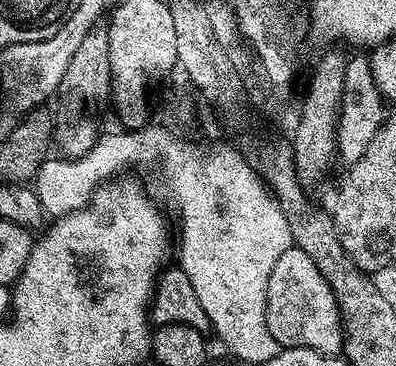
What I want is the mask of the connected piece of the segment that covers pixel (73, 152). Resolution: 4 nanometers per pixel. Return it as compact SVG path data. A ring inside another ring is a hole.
M97 26L82 38L82 46L74 50L74 58L70 58L70 66L66 66L66 74L62 74L59 95L64 95L64 109L54 124L54 144L61 148L65 157L85 156L94 146L99 138L102 128L96 125L96 120L88 116L88 112L82 105L91 98L95 92L107 93L112 86L112 71L108 62L108 29L104 26Z

